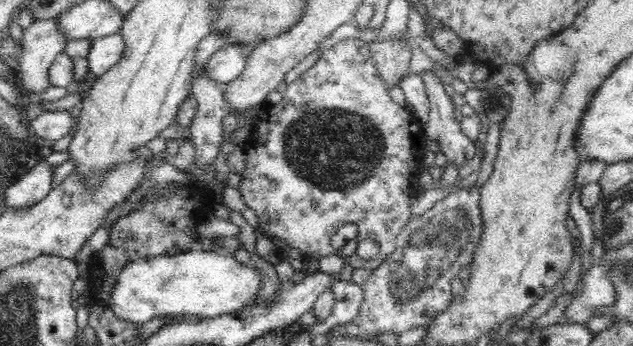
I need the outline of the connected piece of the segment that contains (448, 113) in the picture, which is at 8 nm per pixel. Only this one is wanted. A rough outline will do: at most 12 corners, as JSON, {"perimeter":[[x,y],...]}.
{"perimeter":[[433,72],[422,76],[430,101],[422,129],[447,164],[463,166],[475,144],[457,122],[451,93]]}

